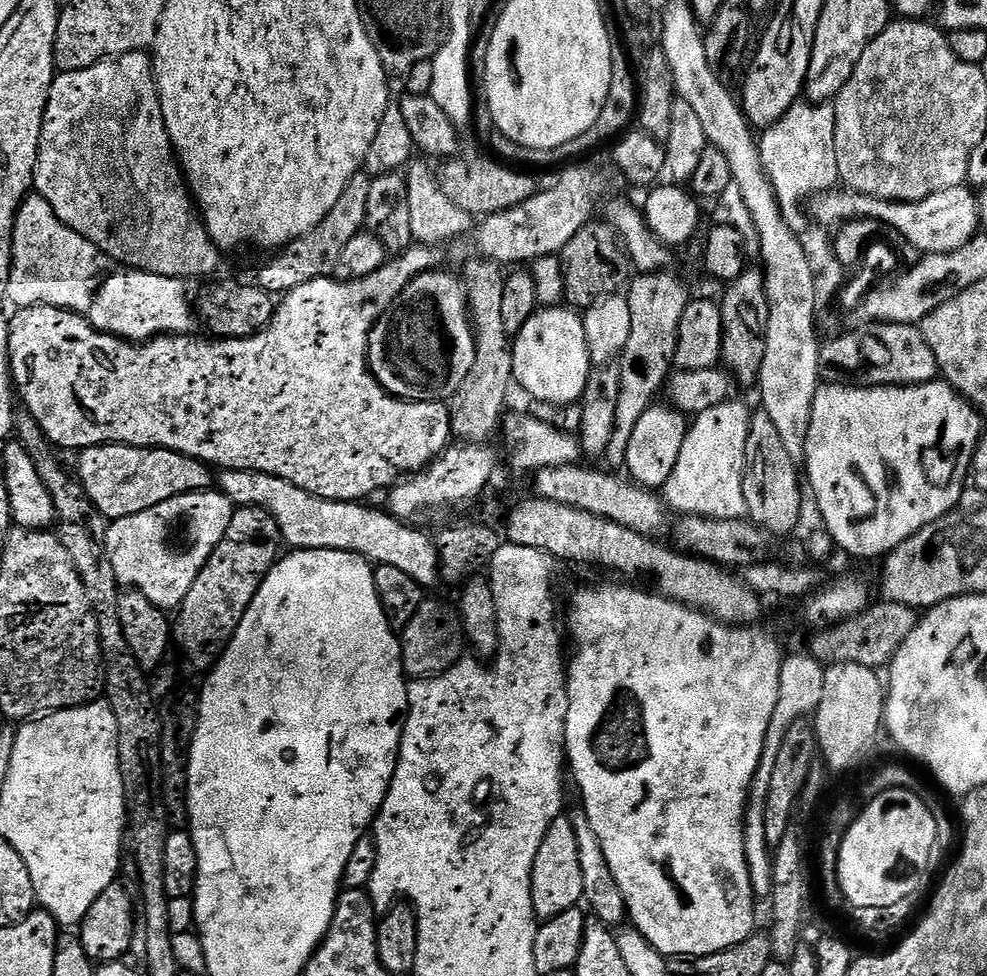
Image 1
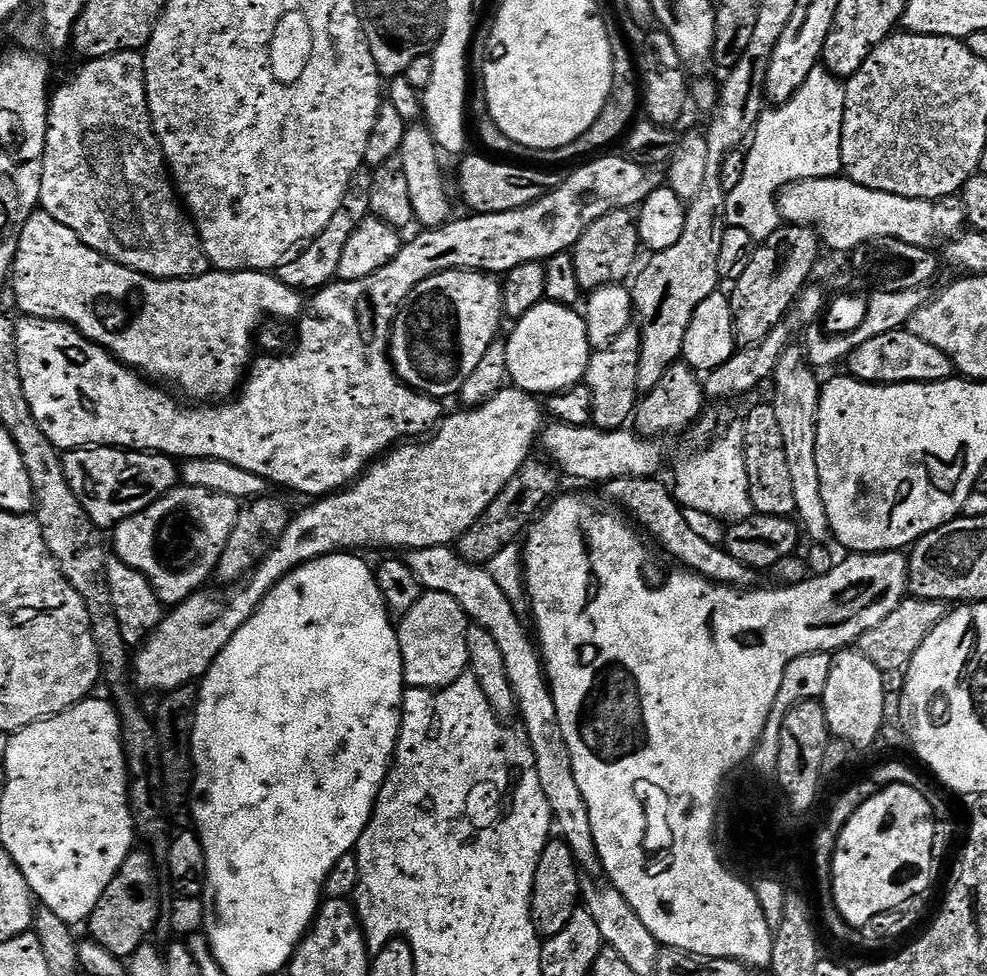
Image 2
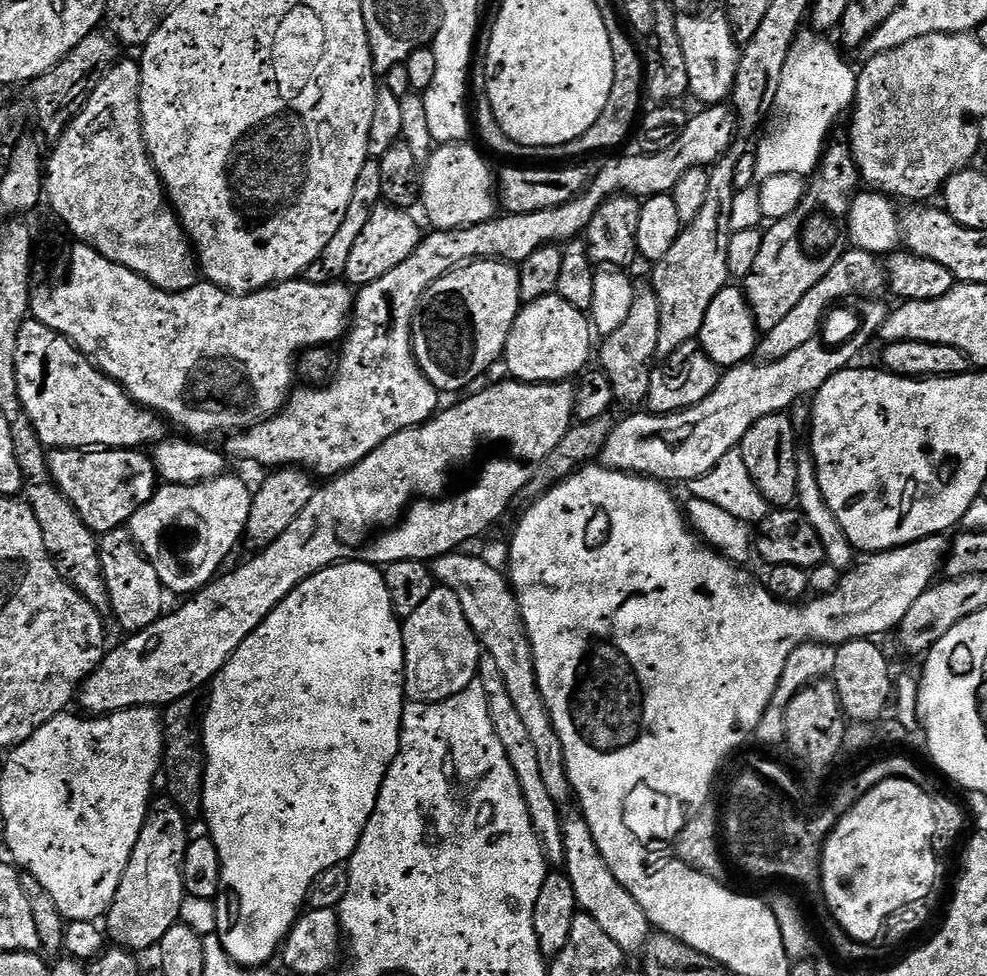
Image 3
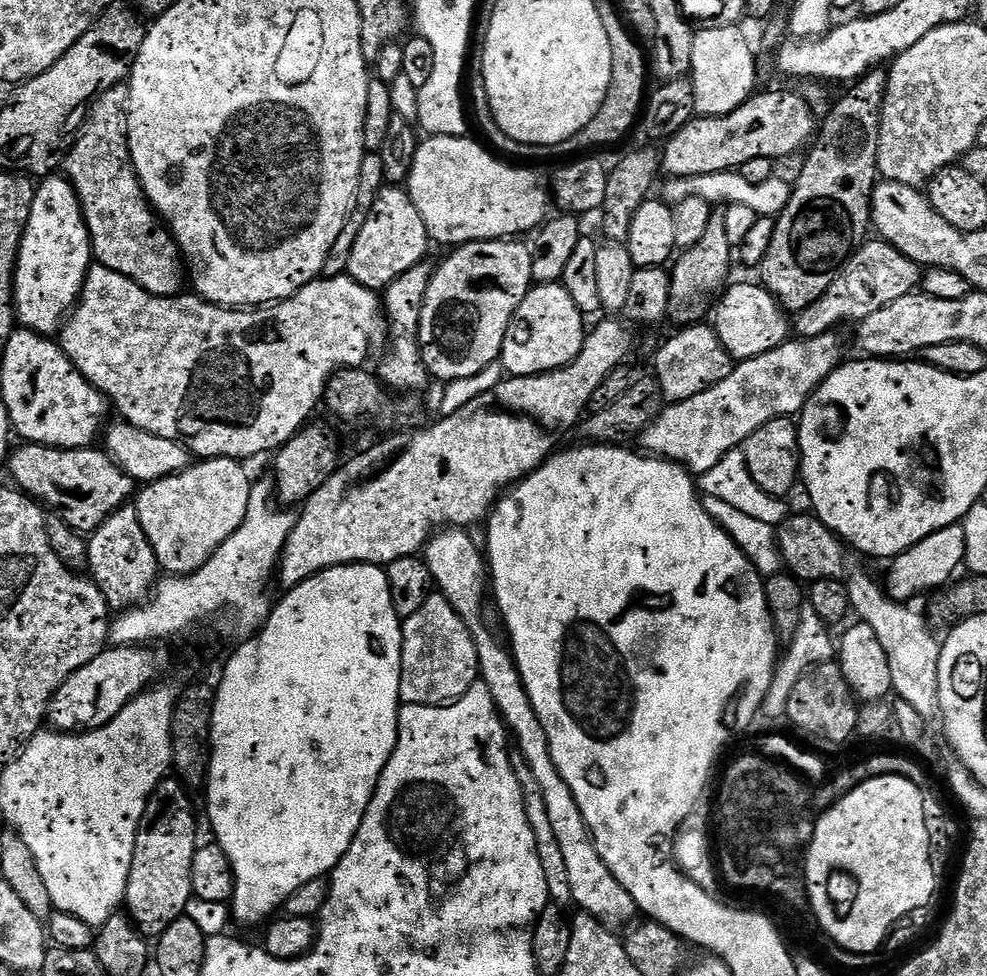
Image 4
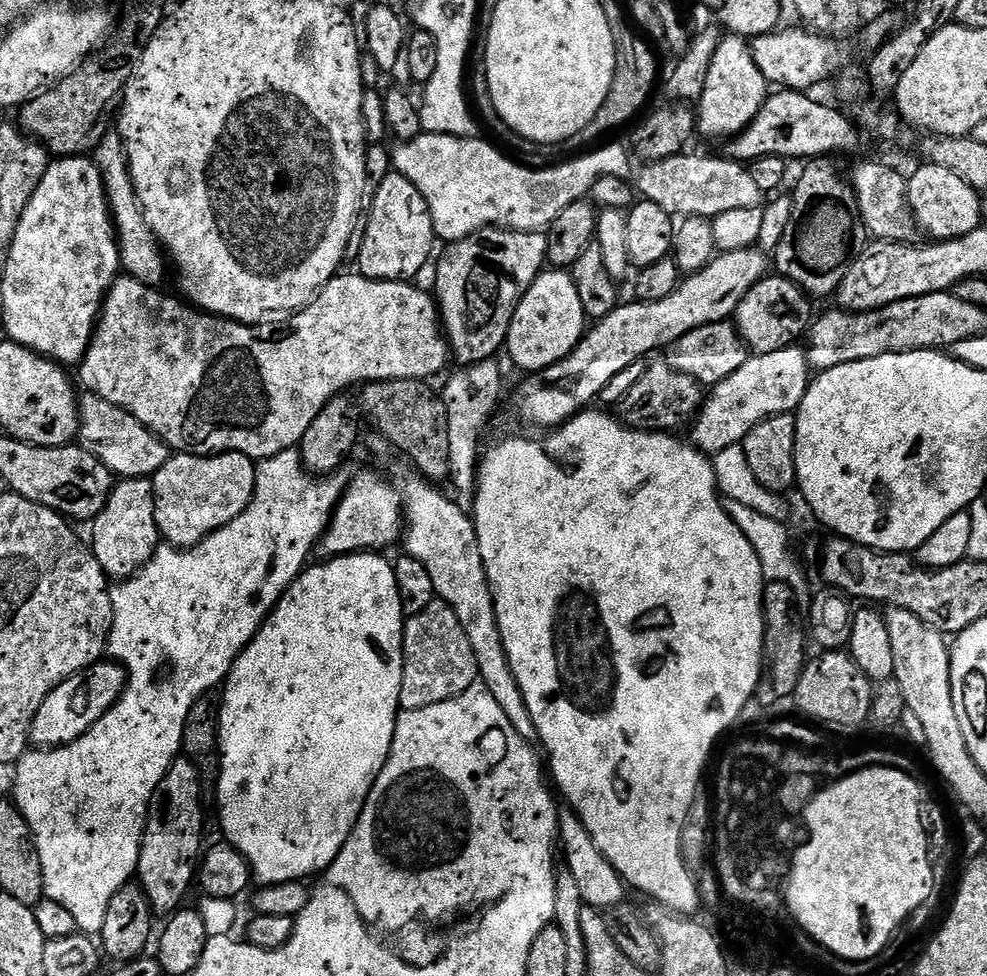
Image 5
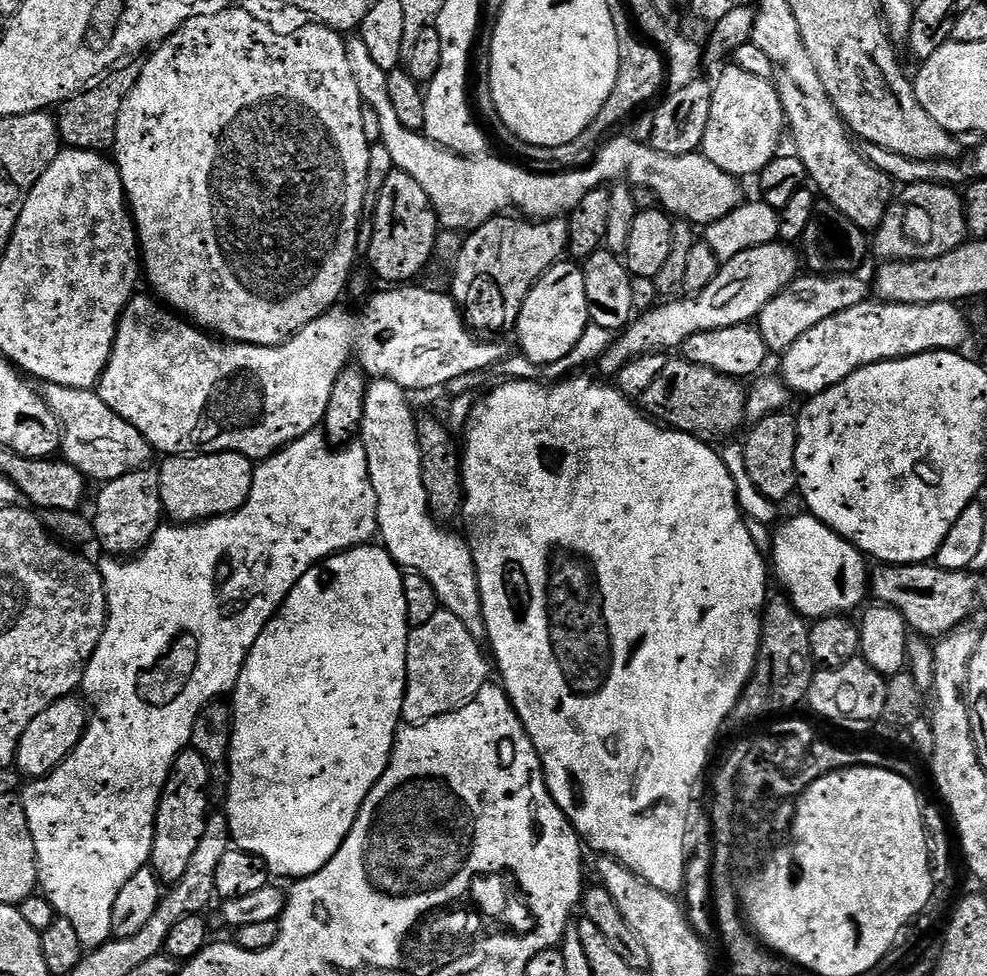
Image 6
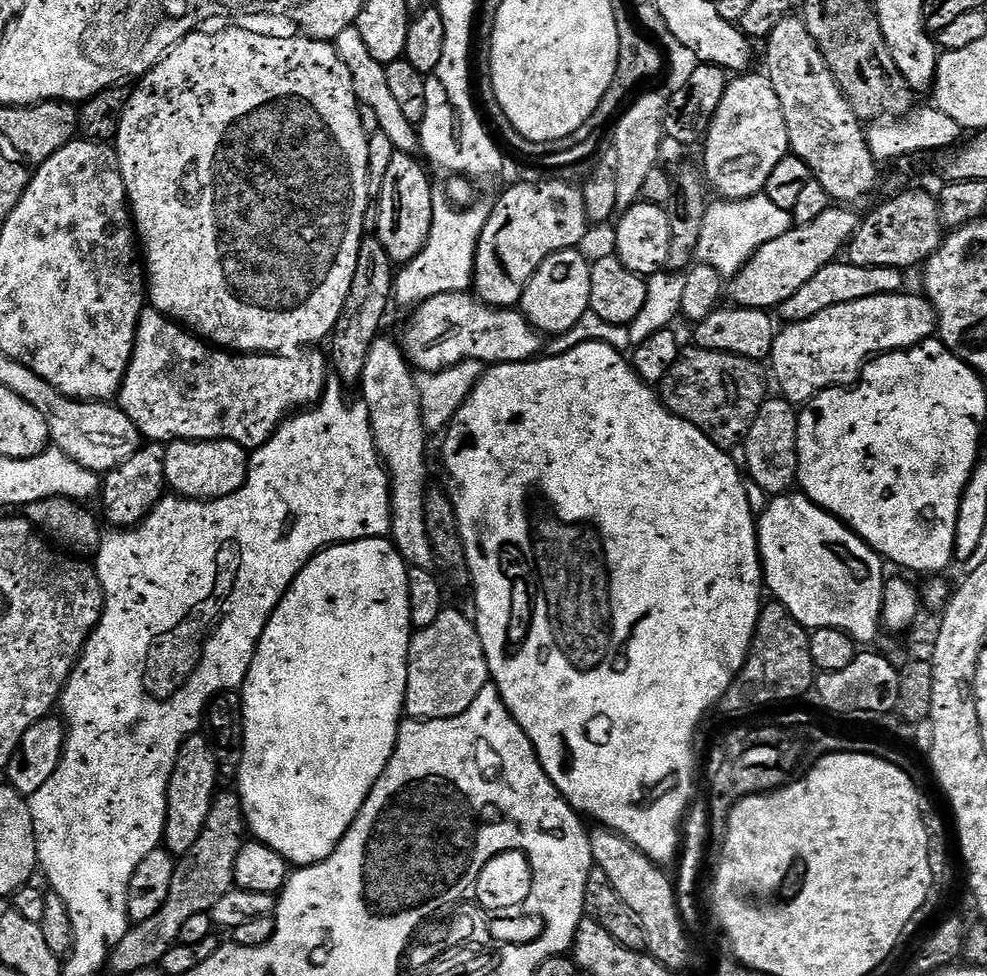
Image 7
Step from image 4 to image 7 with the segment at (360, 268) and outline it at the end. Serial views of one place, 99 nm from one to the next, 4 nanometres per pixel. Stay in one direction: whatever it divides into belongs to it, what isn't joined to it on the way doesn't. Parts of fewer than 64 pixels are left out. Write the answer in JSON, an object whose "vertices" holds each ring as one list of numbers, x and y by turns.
{"vertices":[[393,151,379,177,380,205,377,208,375,205,374,208,374,216,376,212,374,235,382,242,386,254,390,254,393,265,396,266,409,264,424,249,430,238,430,226,434,222,437,197,432,196,429,169,423,163,420,165,416,158,407,152]]}

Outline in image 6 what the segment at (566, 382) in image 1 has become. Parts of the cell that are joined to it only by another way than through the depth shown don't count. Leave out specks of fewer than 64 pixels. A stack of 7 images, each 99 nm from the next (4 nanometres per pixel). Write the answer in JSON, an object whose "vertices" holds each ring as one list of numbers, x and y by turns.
{"vertices":[[561,258,536,279,536,285,526,294,514,325,516,340,524,356,532,364,556,364,576,348,576,343,590,328,586,306,584,269,579,263]]}

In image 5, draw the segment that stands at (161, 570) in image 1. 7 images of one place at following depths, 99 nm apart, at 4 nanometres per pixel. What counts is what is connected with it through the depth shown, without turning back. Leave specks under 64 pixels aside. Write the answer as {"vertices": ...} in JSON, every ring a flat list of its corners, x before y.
{"vertices":[[237,452,210,456,172,454,151,477,151,482,154,518,161,537,174,548,192,548,246,510,256,485,256,464]]}

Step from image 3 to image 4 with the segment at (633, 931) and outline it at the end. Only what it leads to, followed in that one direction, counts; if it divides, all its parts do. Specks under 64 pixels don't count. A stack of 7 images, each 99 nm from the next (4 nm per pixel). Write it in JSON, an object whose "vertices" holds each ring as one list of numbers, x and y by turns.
{"vertices":[[454,527,437,531,432,539,428,541,422,553,422,558,428,563,428,569,430,570,439,595,445,596,454,606,454,610,458,610,462,622,466,622,466,626,474,638,474,646,478,650,478,666,480,667,479,679,482,681,482,684,484,680,483,687,490,694,496,711,500,713,505,725,510,731,511,737,514,739,515,745,516,742,519,745,517,746,519,753,525,756,525,760,528,762,532,774,534,774,534,777,537,779,538,786,541,787,543,801,546,802,546,811,550,816,551,827,554,829,555,837,558,838,558,845,562,848,563,861,566,862,567,873,570,874,572,904,575,905,577,909,589,912,593,918,598,922,602,922,607,928,613,930,623,929,637,919,638,909,636,903,634,902,634,898,630,898,626,886,622,886,622,882,618,882,618,878,614,878,614,874,608,869,606,862,602,862,596,845,592,843,592,832,586,826,586,818,582,818,582,810,578,810,578,802,574,798,570,786,566,786,566,782,562,778,558,766,554,766,554,758,550,754,546,730,542,726,542,722,530,702,530,694,526,694,526,686,520,677,516,659,512,657,511,651,506,647,505,641,503,639,500,641,499,638,496,637,495,630,488,625,488,612,484,609,484,592,486,596,486,560,482,555,481,545,479,548,479,546,467,536,468,534,467,531]]}

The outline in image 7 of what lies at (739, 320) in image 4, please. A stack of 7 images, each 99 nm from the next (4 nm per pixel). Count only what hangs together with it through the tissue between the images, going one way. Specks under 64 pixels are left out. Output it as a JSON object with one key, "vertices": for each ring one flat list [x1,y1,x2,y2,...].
{"vertices":[[833,262,822,270,818,270,818,274,814,274,814,278,810,278,810,282,806,282,806,286,802,286,798,290,798,294,793,294,791,298,786,298,786,302,781,304,778,309,778,315,781,316,781,321,793,324,794,322,802,322,806,318,814,318,814,314,822,314,822,310,830,310,830,306,842,306,850,302,858,302,862,298,891,296,903,289,900,287,904,284,904,276,905,273,898,268,887,268,886,266,854,266,847,262]]}

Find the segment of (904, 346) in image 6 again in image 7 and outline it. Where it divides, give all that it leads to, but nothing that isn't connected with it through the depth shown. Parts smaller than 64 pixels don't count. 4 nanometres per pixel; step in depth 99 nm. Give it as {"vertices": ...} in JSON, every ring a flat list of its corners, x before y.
{"vertices":[[920,294,904,295,862,298,858,302,830,306,830,310,822,310,822,314,814,314,814,318,806,318,802,322,785,323,784,328,781,327,777,331,770,357,770,372,771,375,772,372,776,375,776,384,780,387,779,395,793,406,803,406,813,400,818,392,847,385,869,360,883,356,885,352,898,352,933,339,938,329,932,304]]}

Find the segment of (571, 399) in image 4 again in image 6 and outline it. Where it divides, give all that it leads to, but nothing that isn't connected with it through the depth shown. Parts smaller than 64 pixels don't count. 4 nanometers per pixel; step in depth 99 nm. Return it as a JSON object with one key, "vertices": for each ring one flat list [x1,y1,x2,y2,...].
{"vertices":[[773,242,742,250,740,254,734,254,734,258,723,261,720,269,699,292,681,295,681,300,660,304,649,312,641,311,605,350,604,357,600,360,601,370,616,372,627,360,632,360,643,352,656,352,659,348,679,349,686,338,699,332,755,321,762,306,783,288,787,288,801,271,802,264,798,259,797,249,795,252,792,248,795,247,784,242]]}

